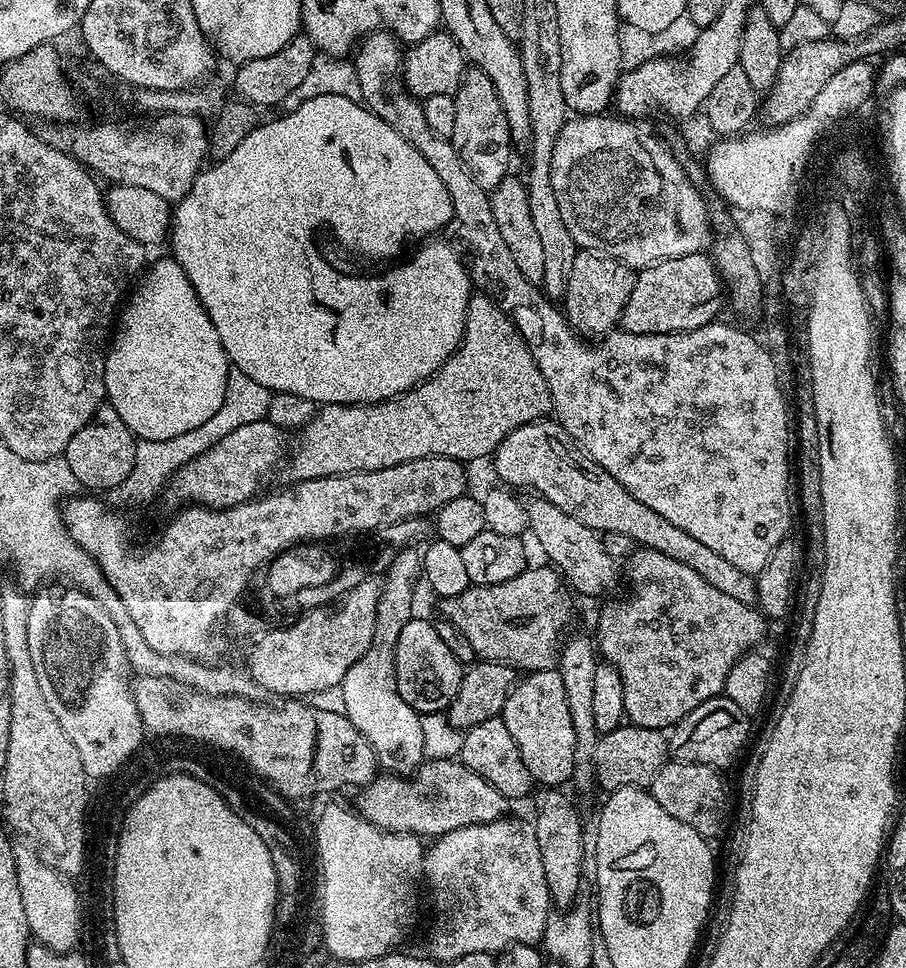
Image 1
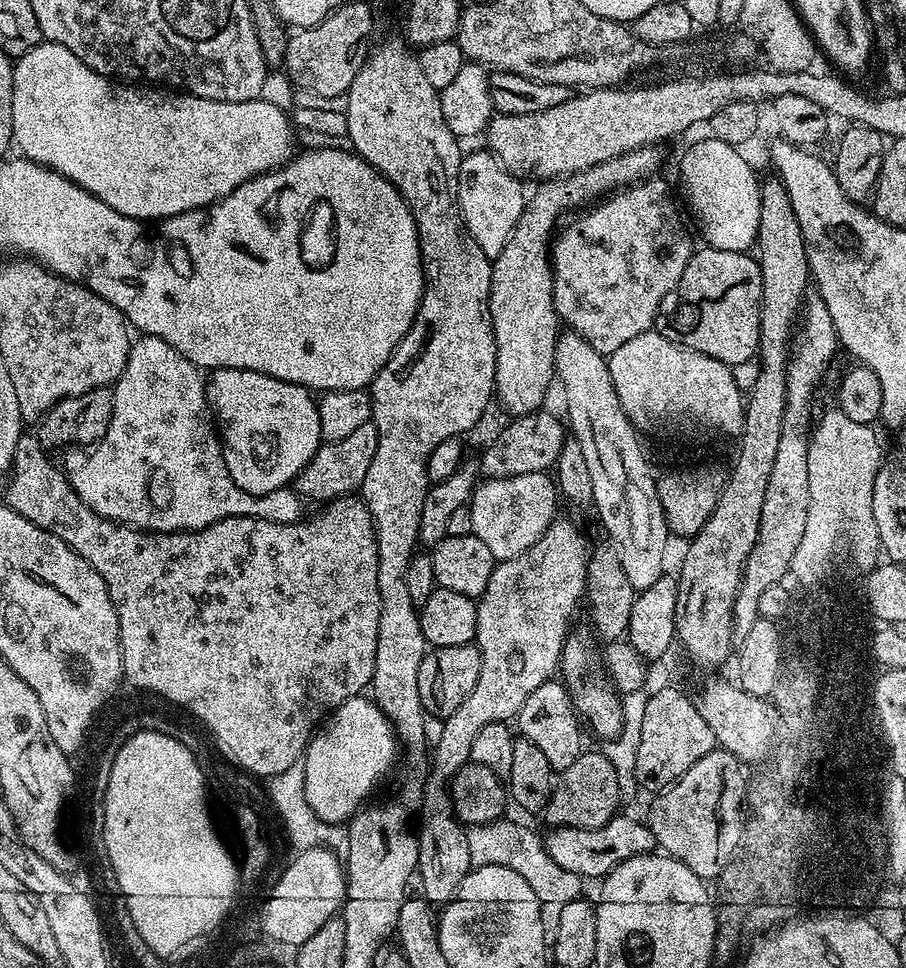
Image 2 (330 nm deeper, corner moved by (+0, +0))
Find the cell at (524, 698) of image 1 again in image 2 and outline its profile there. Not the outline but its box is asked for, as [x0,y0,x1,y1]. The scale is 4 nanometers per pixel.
[518,679,582,774]

